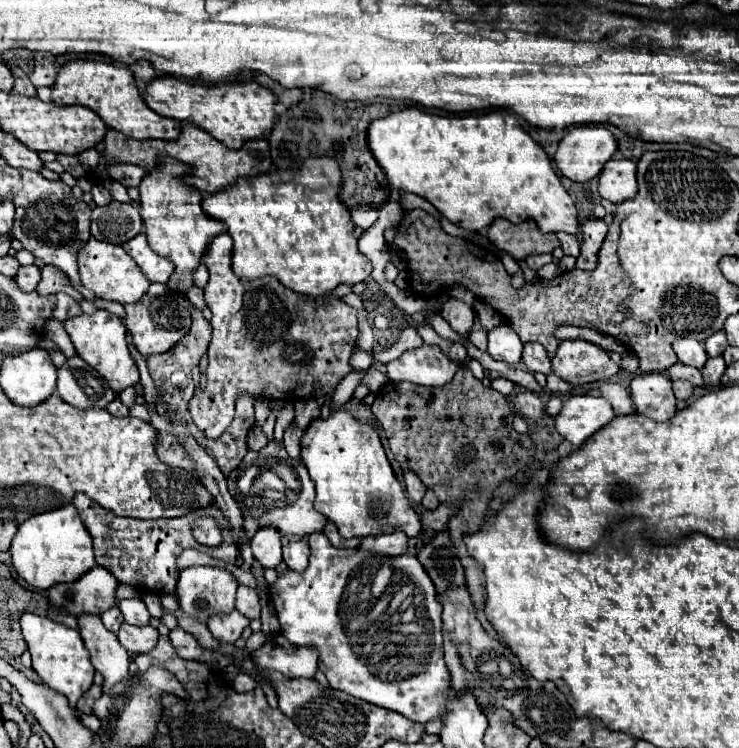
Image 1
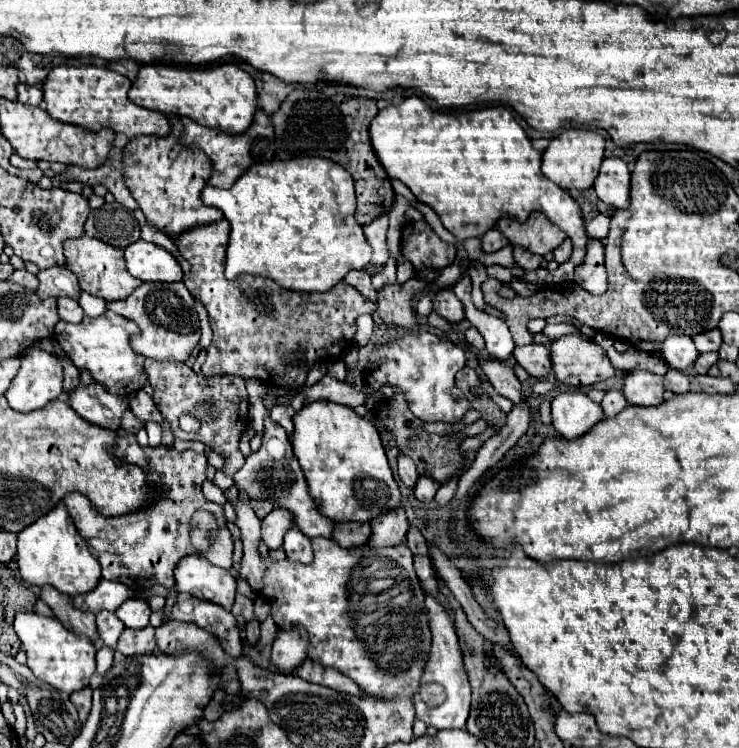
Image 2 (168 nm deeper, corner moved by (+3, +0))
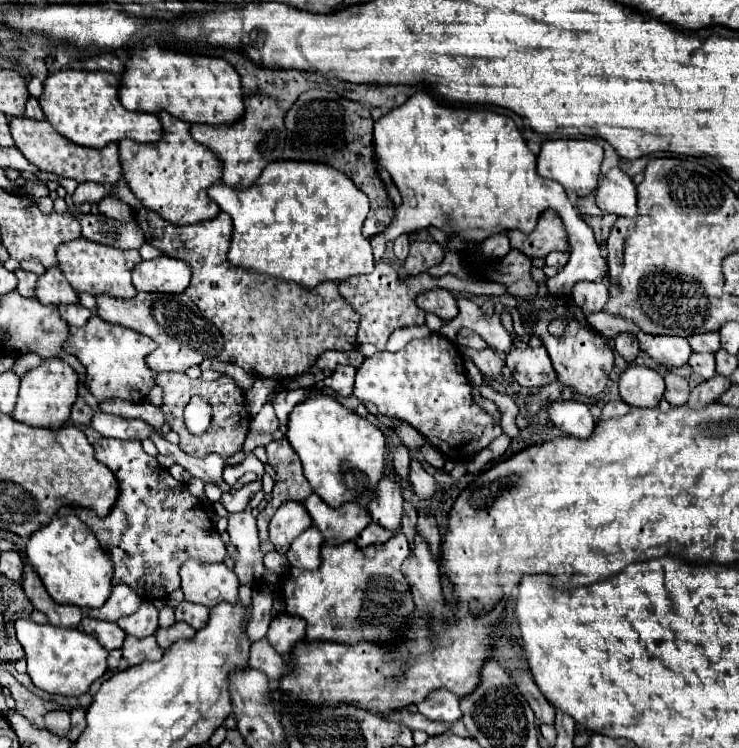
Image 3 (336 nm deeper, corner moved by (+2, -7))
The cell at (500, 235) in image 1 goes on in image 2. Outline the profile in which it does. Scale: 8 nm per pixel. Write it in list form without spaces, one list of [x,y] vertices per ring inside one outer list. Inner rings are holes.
[[[534,212],[524,224],[512,218],[502,218],[496,224],[496,230],[500,230],[512,244],[520,244],[532,254],[548,254],[566,240],[566,234],[550,224],[544,212]]]

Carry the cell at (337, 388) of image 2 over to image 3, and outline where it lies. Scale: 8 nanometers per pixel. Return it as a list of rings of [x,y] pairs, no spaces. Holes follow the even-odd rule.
[[[339,365],[331,377],[323,379],[323,385],[329,387],[339,397],[349,397],[353,393],[353,379],[355,379],[355,367]]]

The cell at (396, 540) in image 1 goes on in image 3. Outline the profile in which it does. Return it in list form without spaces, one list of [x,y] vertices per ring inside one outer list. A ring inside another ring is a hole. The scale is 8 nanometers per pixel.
[[[383,479],[377,485],[377,497],[369,505],[369,513],[371,513],[373,523],[397,535],[401,529],[401,517],[403,517],[401,487],[389,479]]]

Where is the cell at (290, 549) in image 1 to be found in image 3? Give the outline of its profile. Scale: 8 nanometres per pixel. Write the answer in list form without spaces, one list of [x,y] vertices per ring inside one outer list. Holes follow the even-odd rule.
[[[309,527],[291,543],[287,551],[287,559],[293,567],[317,569],[321,563],[321,557],[319,557],[321,545],[323,545],[323,539],[317,527]]]

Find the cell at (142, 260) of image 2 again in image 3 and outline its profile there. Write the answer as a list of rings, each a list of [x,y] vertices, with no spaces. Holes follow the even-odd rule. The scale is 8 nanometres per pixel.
[[[173,257],[139,261],[137,267],[133,267],[133,285],[137,291],[183,293],[189,281],[191,281],[189,265]]]

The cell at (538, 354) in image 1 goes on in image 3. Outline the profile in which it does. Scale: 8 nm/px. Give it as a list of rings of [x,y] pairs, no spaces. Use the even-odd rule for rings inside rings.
[[[527,347],[511,349],[505,359],[507,367],[513,371],[513,377],[519,385],[525,387],[545,387],[555,381],[555,369],[545,347]]]

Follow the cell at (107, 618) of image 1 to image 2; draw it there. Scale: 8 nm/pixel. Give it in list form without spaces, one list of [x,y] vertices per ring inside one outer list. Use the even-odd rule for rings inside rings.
[[[102,610],[96,614],[96,628],[98,628],[98,636],[100,640],[110,646],[110,648],[116,648],[116,642],[124,630],[124,624],[122,620],[114,614],[114,612],[108,612],[108,610]]]

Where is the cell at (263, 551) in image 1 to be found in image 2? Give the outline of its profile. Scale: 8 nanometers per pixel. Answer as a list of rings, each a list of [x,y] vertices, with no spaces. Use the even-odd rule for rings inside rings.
[[[274,508],[264,520],[262,520],[262,540],[268,548],[280,548],[284,534],[292,528],[292,512],[286,508]]]

